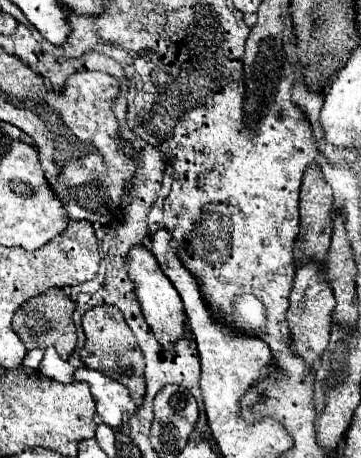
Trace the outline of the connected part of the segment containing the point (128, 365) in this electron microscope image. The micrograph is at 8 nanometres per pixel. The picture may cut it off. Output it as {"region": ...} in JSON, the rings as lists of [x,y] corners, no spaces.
{"region":[[[96,306],[82,316],[82,328],[86,334],[86,344],[80,350],[82,364],[86,368],[106,374],[108,378],[116,378],[118,382],[122,382],[130,390],[130,396],[136,402],[136,406],[140,406],[144,400],[144,394],[146,394],[144,358],[142,358],[142,350],[138,348],[132,330],[124,322],[124,316],[120,314],[120,310],[116,310],[114,306]]]}

